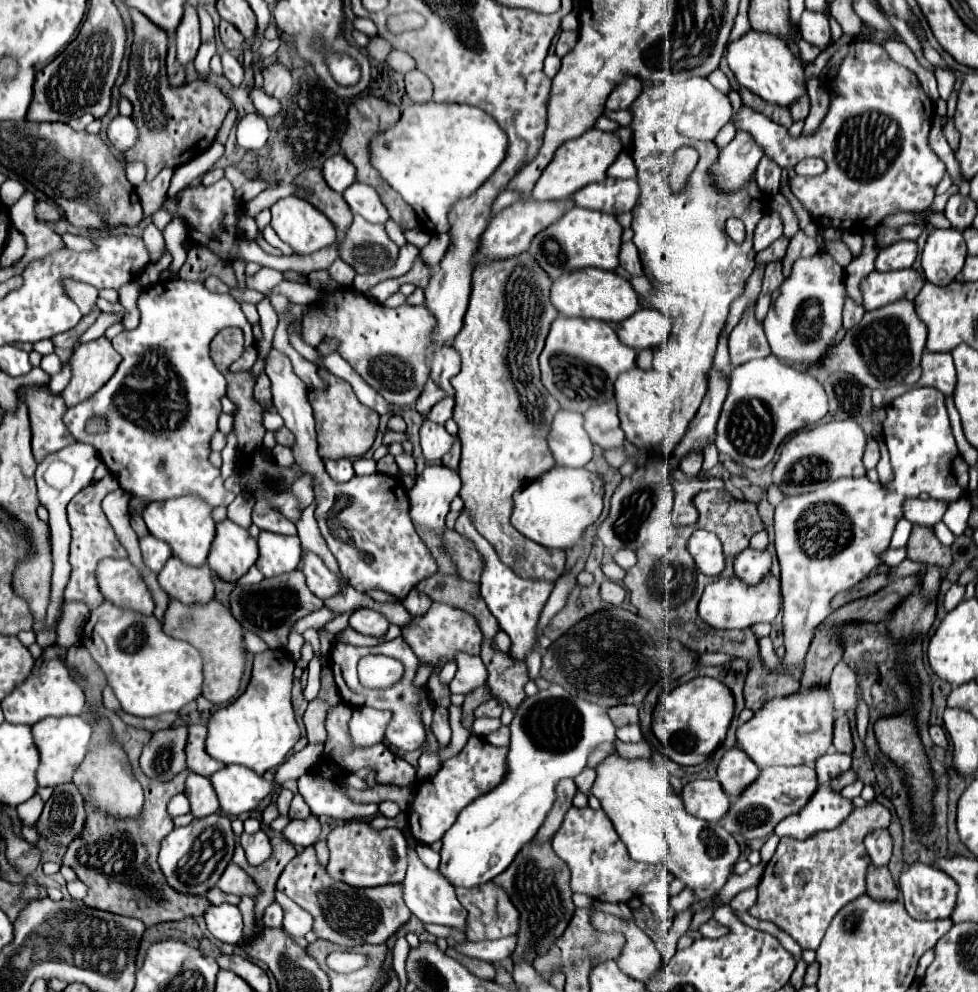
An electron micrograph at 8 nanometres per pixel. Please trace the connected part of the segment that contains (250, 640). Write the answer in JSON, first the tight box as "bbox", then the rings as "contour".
{"bbox":[244,633,268,653],"contour":[[[246,633],[244,635],[244,643],[246,643],[246,649],[250,651],[250,653],[264,653],[266,649],[268,649],[268,645],[258,637],[258,635],[254,635],[254,633]]]}

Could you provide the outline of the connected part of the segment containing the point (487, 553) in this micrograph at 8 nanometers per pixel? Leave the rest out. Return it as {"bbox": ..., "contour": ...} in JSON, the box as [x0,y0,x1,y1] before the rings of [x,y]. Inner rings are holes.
{"bbox":[456,507,554,661],"contour":[[[466,507],[462,509],[460,517],[456,519],[456,531],[458,531],[460,535],[468,537],[470,541],[474,541],[476,549],[484,555],[486,569],[484,569],[482,579],[480,579],[482,597],[484,597],[488,609],[492,611],[492,615],[498,619],[500,629],[510,635],[510,639],[512,639],[512,649],[510,649],[512,657],[524,661],[524,657],[526,657],[526,653],[528,653],[528,647],[532,645],[532,641],[534,641],[534,637],[536,637],[534,631],[536,631],[536,623],[538,623],[540,611],[542,611],[542,607],[544,607],[544,603],[546,603],[546,599],[548,599],[548,595],[550,595],[550,591],[552,591],[554,585],[548,583],[548,581],[522,579],[522,577],[518,577],[510,567],[506,567],[506,565],[500,561],[496,549],[476,531],[476,527],[474,527],[474,523],[472,523],[472,517],[470,517],[470,509],[466,509]]]}

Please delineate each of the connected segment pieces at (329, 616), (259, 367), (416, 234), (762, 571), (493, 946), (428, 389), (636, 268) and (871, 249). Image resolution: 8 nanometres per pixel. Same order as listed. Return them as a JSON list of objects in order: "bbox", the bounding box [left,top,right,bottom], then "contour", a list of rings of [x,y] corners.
[{"bbox":[290,607,334,633],"contour":[[[322,607],[322,609],[318,609],[318,611],[314,611],[314,613],[310,613],[310,615],[306,615],[306,617],[302,617],[300,621],[296,621],[294,625],[292,625],[292,629],[290,631],[296,631],[296,633],[304,633],[304,631],[308,631],[308,629],[320,629],[322,625],[326,625],[328,621],[332,621],[334,619],[334,611],[330,609],[330,607]]]},{"bbox":[254,297,278,377],"contour":[[[264,297],[258,305],[258,313],[260,313],[260,327],[262,327],[262,339],[260,339],[260,359],[258,363],[254,365],[254,373],[256,377],[264,371],[264,359],[266,359],[266,353],[270,351],[272,347],[272,337],[274,337],[274,331],[276,331],[276,325],[278,325],[278,315],[276,311],[272,309],[268,297]]]},{"bbox":[404,229,430,249],"contour":[[[410,229],[410,231],[404,231],[404,235],[406,235],[406,241],[418,249],[422,249],[430,241],[430,233],[424,233],[424,229]]]},{"bbox":[734,549,772,585],"contour":[[[744,549],[734,559],[734,573],[748,585],[756,585],[756,581],[762,581],[772,571],[772,555],[768,551],[754,551]]]},{"bbox":[454,935,516,963],"contour":[[[512,935],[512,937],[496,939],[496,941],[480,941],[480,943],[464,941],[464,943],[456,943],[454,949],[466,957],[478,957],[478,959],[494,963],[508,957],[514,949],[514,943],[516,943],[516,937]]]},{"bbox":[414,379,444,415],"contour":[[[428,379],[428,381],[426,381],[426,385],[424,385],[424,391],[420,393],[418,401],[414,403],[416,413],[420,413],[420,415],[428,413],[428,409],[432,409],[432,405],[436,405],[442,397],[444,397],[442,389],[440,389],[440,387],[436,387],[436,385],[432,383],[432,379]]]},{"bbox":[620,241,642,275],"contour":[[[632,241],[622,243],[620,249],[620,265],[630,273],[630,275],[642,275],[642,265],[640,265],[640,257],[638,257],[638,249],[636,245],[632,245]]]},{"bbox":[846,233,876,305],"contour":[[[868,233],[864,235],[864,251],[860,257],[852,259],[852,263],[846,267],[846,291],[854,299],[854,303],[862,305],[862,293],[860,293],[860,283],[868,273],[874,269],[874,259],[876,259],[876,247],[874,247],[874,235]]]}]

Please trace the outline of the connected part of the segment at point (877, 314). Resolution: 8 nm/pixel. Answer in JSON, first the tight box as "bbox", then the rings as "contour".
{"bbox":[822,301,926,389],"contour":[[[896,301],[876,311],[866,311],[862,321],[846,331],[840,345],[834,345],[822,361],[824,373],[846,371],[860,379],[870,389],[894,387],[904,381],[910,369],[920,365],[920,357],[926,347],[926,325],[918,319],[912,301]]]}

